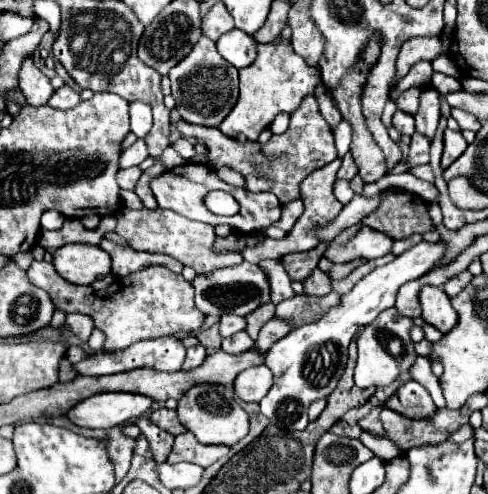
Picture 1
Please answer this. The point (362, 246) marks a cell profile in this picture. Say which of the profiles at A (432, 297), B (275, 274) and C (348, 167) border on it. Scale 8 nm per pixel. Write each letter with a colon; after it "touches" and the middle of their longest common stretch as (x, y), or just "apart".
A: apart
B: apart
C: apart

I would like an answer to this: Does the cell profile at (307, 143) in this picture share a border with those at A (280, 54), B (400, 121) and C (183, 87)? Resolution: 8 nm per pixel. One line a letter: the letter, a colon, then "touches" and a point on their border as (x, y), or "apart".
A: touches (301, 102)
B: apart
C: touches (196, 123)

